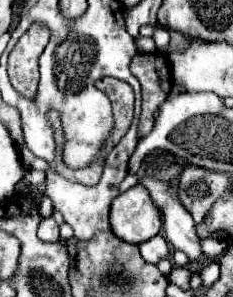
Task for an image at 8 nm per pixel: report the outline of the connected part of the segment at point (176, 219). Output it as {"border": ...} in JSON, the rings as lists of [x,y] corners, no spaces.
{"border":[[[145,179],[143,185],[149,189],[153,201],[159,205],[159,211],[163,213],[163,229],[165,229],[165,239],[179,251],[183,251],[189,261],[197,261],[203,251],[199,237],[195,233],[195,223],[193,217],[189,217],[189,211],[173,199],[169,193],[169,185],[163,181],[155,179]]]}

